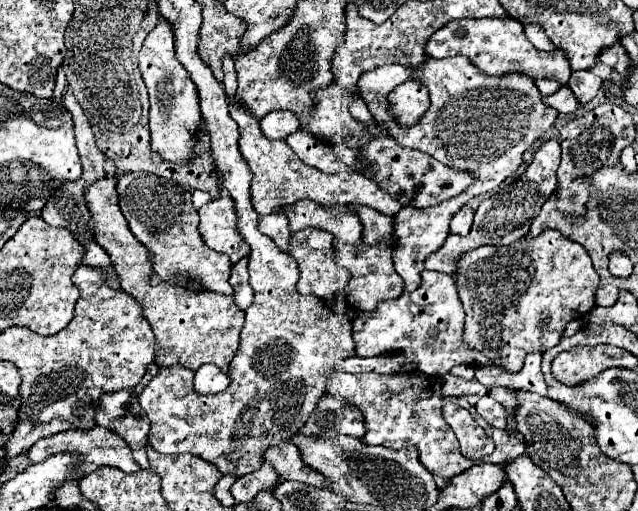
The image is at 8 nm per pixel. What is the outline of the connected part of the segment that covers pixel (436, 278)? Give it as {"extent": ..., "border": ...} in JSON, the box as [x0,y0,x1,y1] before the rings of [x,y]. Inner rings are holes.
{"extent":[353,272,491,376],"border":[[[427,272],[421,274],[423,282],[421,288],[417,288],[413,294],[401,294],[397,300],[381,302],[373,312],[359,312],[353,320],[353,338],[355,338],[355,352],[357,356],[377,356],[383,352],[401,352],[409,356],[413,362],[417,362],[417,368],[427,376],[443,376],[451,370],[455,364],[471,364],[471,366],[489,366],[491,360],[477,354],[475,350],[469,350],[461,344],[463,334],[463,322],[465,322],[465,310],[461,304],[461,298],[457,294],[455,280],[449,274],[443,272]]]}

